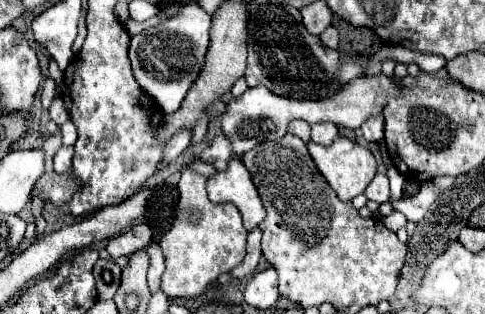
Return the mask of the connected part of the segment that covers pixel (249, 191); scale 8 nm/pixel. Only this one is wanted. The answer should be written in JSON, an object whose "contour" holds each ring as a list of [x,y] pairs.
{"contour":[[[237,157],[229,161],[229,167],[225,171],[219,171],[207,179],[207,193],[213,203],[233,203],[239,209],[243,217],[243,227],[247,231],[255,229],[265,219],[265,209],[251,181],[251,175]]]}

